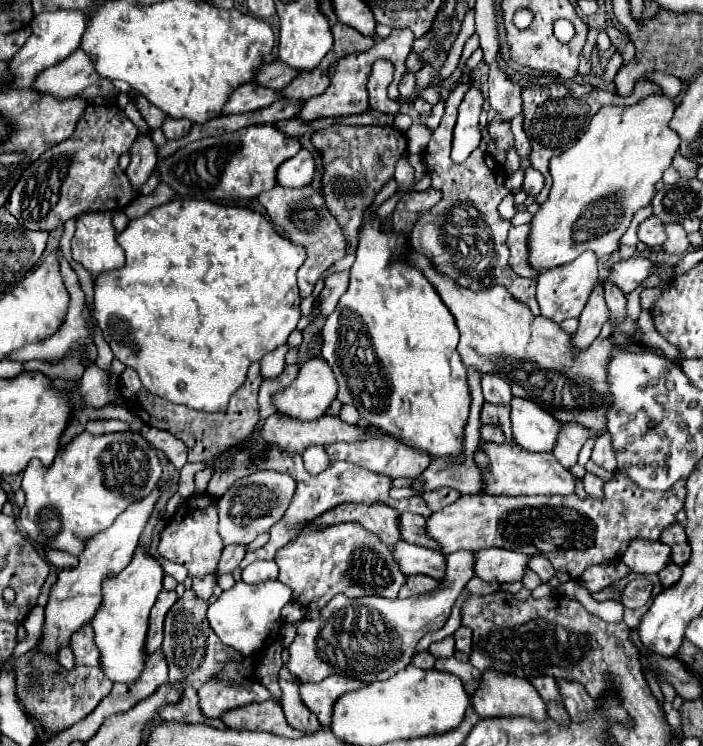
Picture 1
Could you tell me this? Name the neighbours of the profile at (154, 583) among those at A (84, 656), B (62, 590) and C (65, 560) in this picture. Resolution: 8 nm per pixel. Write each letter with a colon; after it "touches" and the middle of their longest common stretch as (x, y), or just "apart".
A: touches (96, 644)
B: touches (105, 578)
C: apart

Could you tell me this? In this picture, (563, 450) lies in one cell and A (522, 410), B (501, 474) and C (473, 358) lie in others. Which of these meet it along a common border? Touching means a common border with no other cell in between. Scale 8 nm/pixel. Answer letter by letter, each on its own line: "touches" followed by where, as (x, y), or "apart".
A: touches (557, 437)
B: touches (559, 462)
C: touches (580, 424)

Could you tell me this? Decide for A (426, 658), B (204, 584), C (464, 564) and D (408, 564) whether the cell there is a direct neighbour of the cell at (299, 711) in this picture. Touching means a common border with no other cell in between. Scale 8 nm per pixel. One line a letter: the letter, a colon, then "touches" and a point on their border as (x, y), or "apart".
A: apart
B: apart
C: touches (292, 673)
D: apart

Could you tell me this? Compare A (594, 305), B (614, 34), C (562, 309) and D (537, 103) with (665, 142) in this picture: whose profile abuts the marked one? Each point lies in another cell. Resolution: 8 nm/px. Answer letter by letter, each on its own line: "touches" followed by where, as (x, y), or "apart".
A: apart
B: apart
C: touches (573, 260)
D: touches (584, 133)

